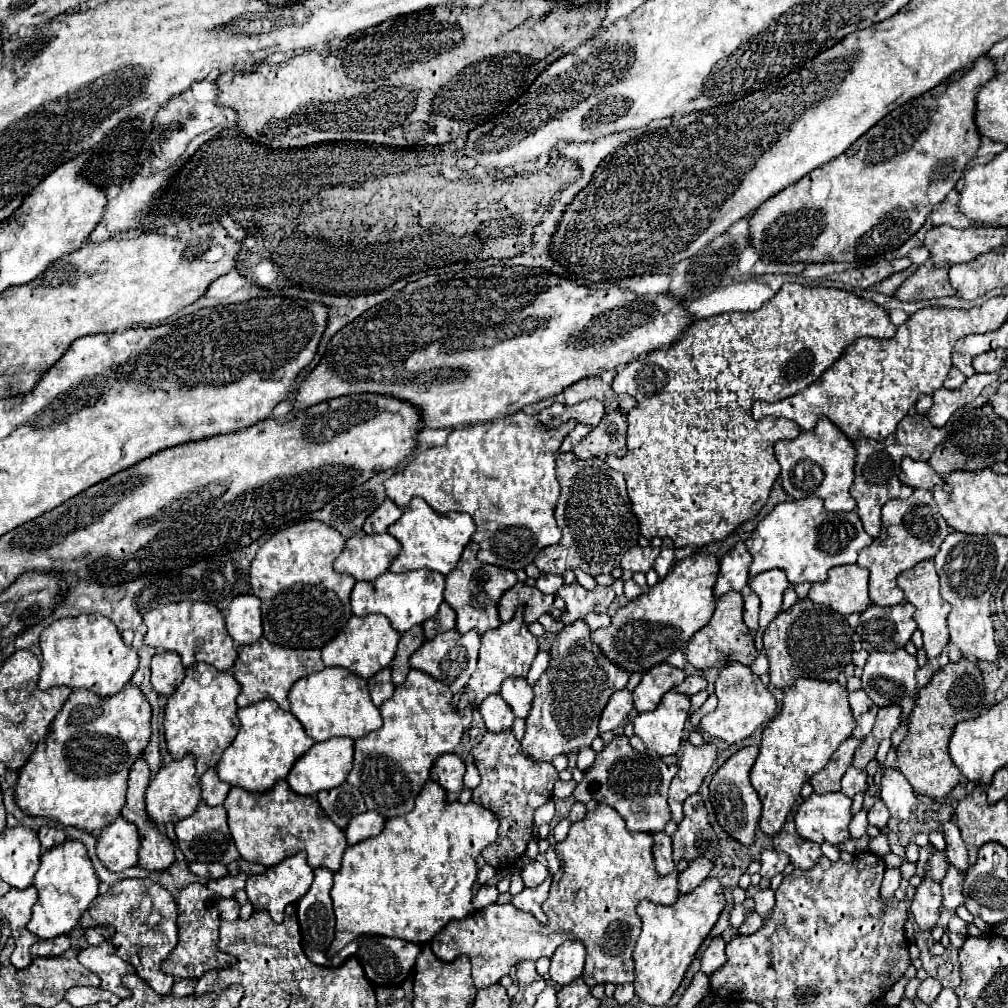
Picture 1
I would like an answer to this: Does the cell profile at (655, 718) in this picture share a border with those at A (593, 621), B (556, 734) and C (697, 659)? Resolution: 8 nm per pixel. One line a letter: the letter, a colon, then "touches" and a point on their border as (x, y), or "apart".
A: apart
B: apart
C: apart

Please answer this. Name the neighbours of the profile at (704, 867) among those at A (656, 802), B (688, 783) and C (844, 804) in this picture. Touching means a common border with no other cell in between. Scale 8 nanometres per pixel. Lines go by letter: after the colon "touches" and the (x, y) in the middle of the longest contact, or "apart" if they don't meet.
A: apart
B: apart
C: apart

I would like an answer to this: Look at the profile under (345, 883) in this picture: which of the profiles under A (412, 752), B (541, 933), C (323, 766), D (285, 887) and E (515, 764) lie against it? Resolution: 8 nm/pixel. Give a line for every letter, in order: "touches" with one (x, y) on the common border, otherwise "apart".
A: touches (414, 804)
B: touches (451, 921)
C: apart
D: apart
E: touches (497, 822)

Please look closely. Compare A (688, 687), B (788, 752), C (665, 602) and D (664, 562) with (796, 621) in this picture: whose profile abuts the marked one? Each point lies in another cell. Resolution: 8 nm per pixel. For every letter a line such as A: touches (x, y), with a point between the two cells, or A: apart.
A: apart
B: touches (811, 678)
C: apart
D: apart

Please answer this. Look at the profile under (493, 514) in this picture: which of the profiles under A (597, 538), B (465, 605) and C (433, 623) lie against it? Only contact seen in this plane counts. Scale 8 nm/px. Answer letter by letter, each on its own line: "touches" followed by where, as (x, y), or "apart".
A: touches (554, 510)
B: touches (489, 563)
C: apart

